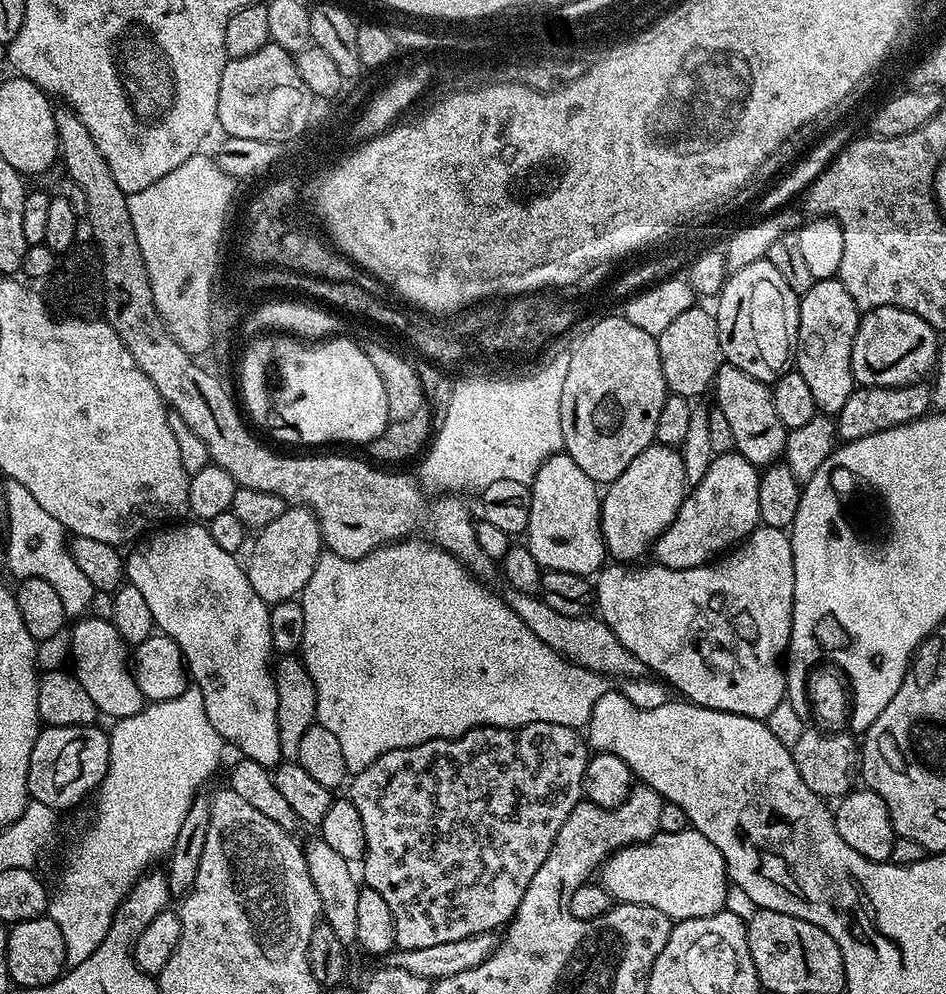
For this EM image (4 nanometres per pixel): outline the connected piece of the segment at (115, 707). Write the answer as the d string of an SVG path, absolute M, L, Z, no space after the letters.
M88 614L73 624L76 625L72 632L70 628L70 668L78 682L82 682L86 694L90 694L97 713L104 715L105 712L116 720L139 717L145 711L146 701L132 676L129 645L125 644L112 621Z

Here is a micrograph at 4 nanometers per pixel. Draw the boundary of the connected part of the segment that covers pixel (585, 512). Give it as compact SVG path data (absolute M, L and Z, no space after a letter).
M561 450L547 456L532 479L530 522L526 543L530 554L544 570L566 570L570 574L591 577L606 564L604 535L600 529L601 489L578 467L578 462Z

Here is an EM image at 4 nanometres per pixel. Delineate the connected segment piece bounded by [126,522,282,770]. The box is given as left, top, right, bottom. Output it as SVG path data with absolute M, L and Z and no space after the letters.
M191 523L164 526L145 535L135 545L137 548L127 553L127 583L138 586L138 591L145 596L156 628L178 642L191 683L199 688L206 702L210 726L214 726L214 730L218 730L231 747L233 744L241 757L258 762L263 768L275 769L282 757L278 738L278 690L268 613L270 605L254 594L245 565L241 561L239 564L233 553L218 546L203 523Z

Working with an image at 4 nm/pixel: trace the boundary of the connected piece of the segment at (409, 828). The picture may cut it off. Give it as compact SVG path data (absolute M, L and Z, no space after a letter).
M534 722L520 728L475 728L452 740L431 740L418 746L390 750L370 762L366 770L351 777L350 799L354 806L358 806L362 830L366 830L362 880L367 887L378 890L378 894L382 894L390 906L390 914L394 914L396 942L400 948L422 950L422 946L458 942L461 938L470 938L483 932L495 933L496 928L503 929L511 921L522 902L522 894L526 894L526 886L530 886L530 878L534 878L534 874L538 874L538 866L546 862L546 854L550 854L550 846L554 846L554 838L558 838L562 822L566 822L566 818L570 818L570 810L581 803L584 796L584 771L589 755L585 737L577 729L558 726L554 722Z

